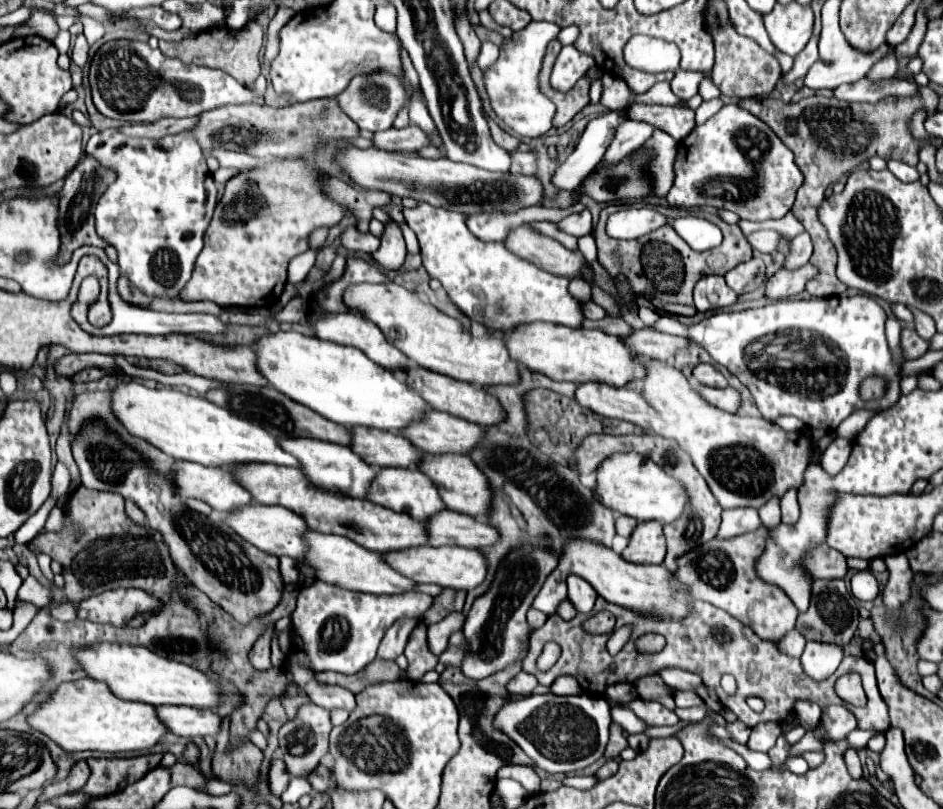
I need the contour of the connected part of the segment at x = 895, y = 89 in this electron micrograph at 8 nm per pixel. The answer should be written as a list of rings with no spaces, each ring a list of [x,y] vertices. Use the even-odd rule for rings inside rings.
[[[897,77],[891,79],[883,79],[883,81],[871,81],[871,79],[859,79],[855,83],[849,85],[841,85],[835,91],[835,97],[843,99],[843,101],[867,101],[867,103],[875,103],[881,101],[883,97],[889,95],[905,95],[911,97],[911,93],[915,93],[915,85],[901,81]]]

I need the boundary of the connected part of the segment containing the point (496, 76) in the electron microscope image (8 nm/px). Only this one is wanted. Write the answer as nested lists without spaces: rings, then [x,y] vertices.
[[[531,21],[523,31],[513,33],[513,37],[501,49],[497,63],[485,71],[485,87],[491,99],[493,111],[521,137],[535,139],[535,137],[545,135],[553,127],[551,121],[555,115],[555,105],[539,91],[537,77],[541,71],[545,49],[549,41],[555,39],[557,33],[559,33],[557,25]]]

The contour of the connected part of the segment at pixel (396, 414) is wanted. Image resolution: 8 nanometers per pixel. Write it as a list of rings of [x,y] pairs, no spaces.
[[[277,331],[259,337],[253,349],[257,355],[255,365],[271,387],[339,425],[399,431],[427,411],[427,403],[421,401],[419,393],[411,391],[393,371],[375,365],[355,347],[343,347],[297,331]]]

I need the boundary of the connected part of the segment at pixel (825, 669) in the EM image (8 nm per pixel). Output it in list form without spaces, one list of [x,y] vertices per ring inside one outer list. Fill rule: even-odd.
[[[807,641],[805,651],[801,655],[803,671],[813,677],[815,681],[827,679],[841,663],[843,649],[835,643],[821,643],[821,641]]]

